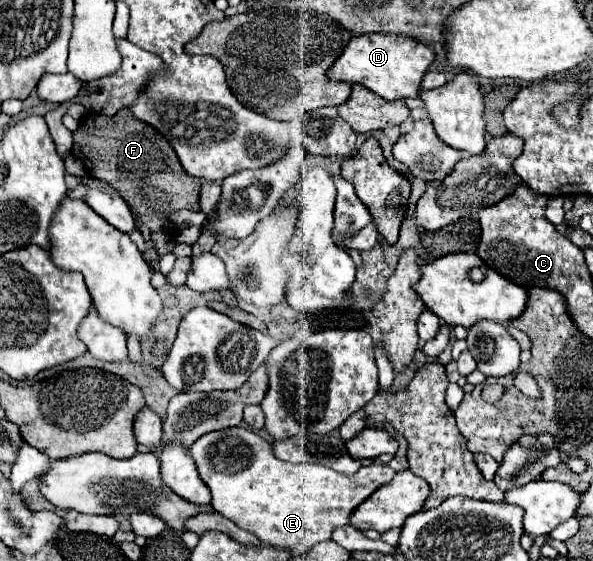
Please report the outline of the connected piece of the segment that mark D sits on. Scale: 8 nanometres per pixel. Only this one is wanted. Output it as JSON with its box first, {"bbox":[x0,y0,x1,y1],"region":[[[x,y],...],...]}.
{"bbox":[328,33,434,101],"region":[[[362,33],[362,35],[354,35],[348,41],[348,47],[344,47],[342,55],[328,69],[328,79],[360,83],[360,85],[368,87],[370,91],[376,91],[376,95],[380,95],[384,99],[396,101],[396,99],[406,99],[406,97],[418,95],[420,81],[432,61],[434,61],[434,51],[430,47],[414,41],[412,37]]]}

